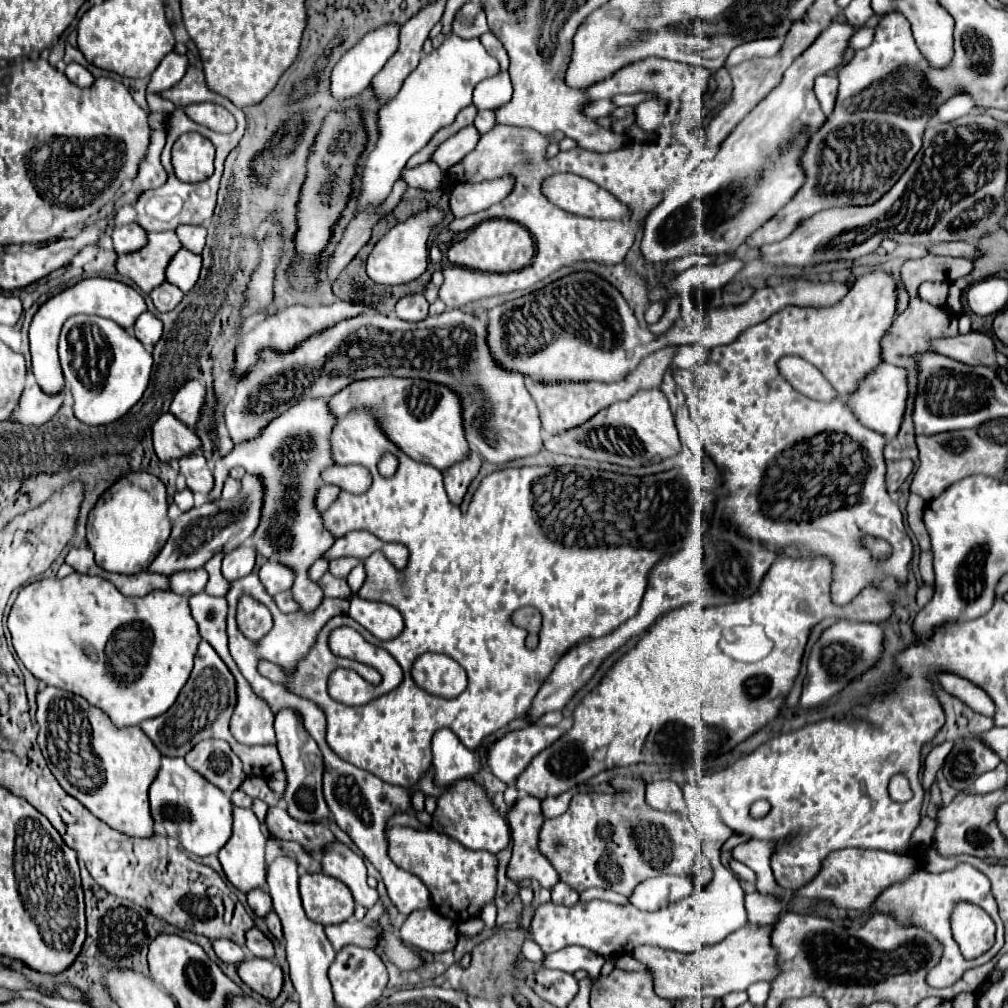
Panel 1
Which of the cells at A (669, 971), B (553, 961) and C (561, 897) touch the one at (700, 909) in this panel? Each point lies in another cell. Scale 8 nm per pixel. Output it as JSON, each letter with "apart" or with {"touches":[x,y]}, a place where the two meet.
{"A":{"touches":[692,951]},"B":{"touches":[577,945]},"C":{"touches":[563,904]}}

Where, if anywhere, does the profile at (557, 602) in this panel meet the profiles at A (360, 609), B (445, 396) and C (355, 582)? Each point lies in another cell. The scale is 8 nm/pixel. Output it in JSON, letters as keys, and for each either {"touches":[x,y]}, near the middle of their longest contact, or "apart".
{"A":{"touches":[374,635]},"B":{"touches":[389,438]},"C":{"touches":[365,578]}}

